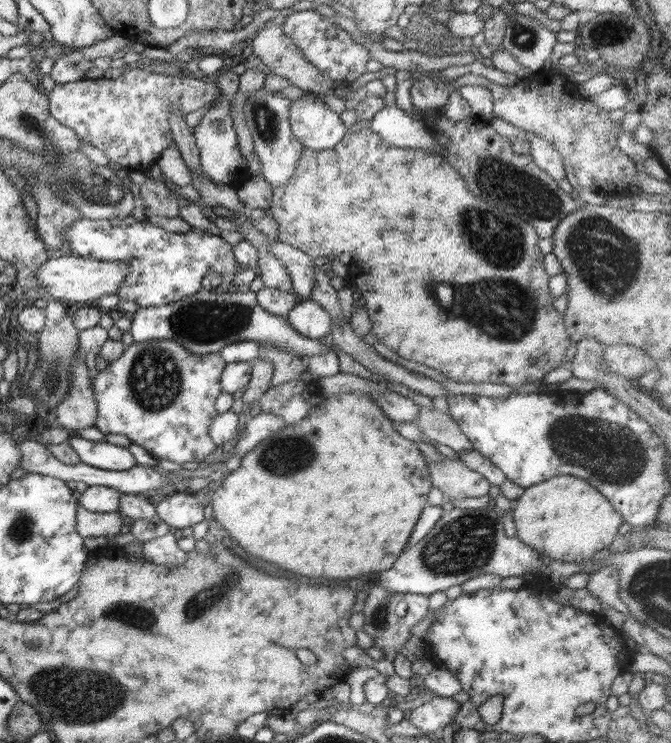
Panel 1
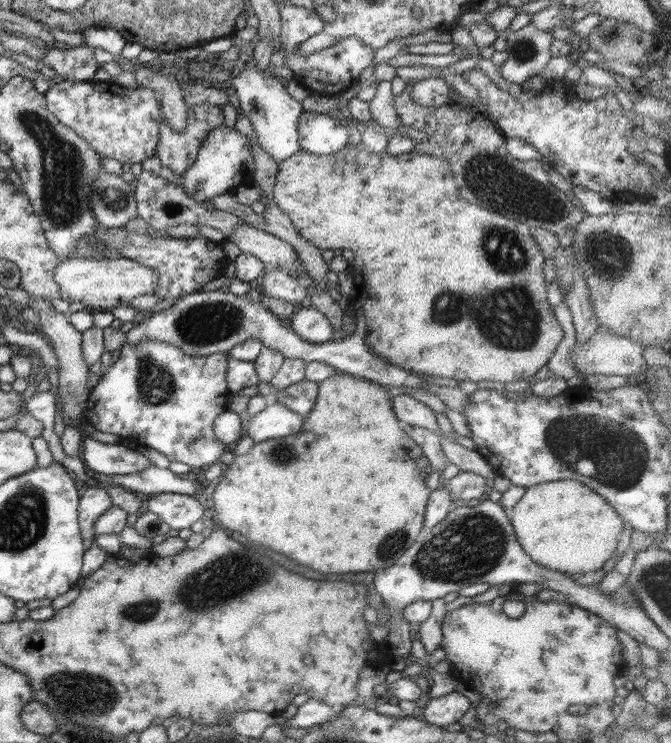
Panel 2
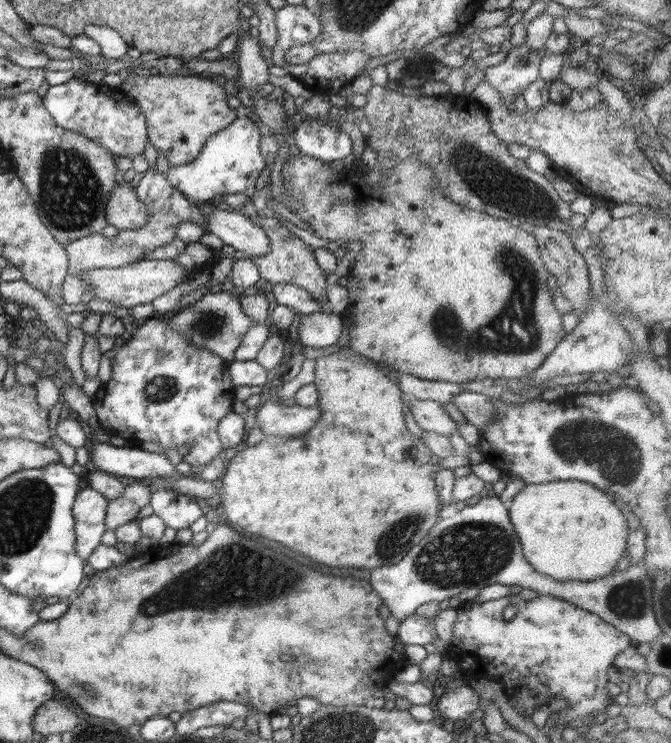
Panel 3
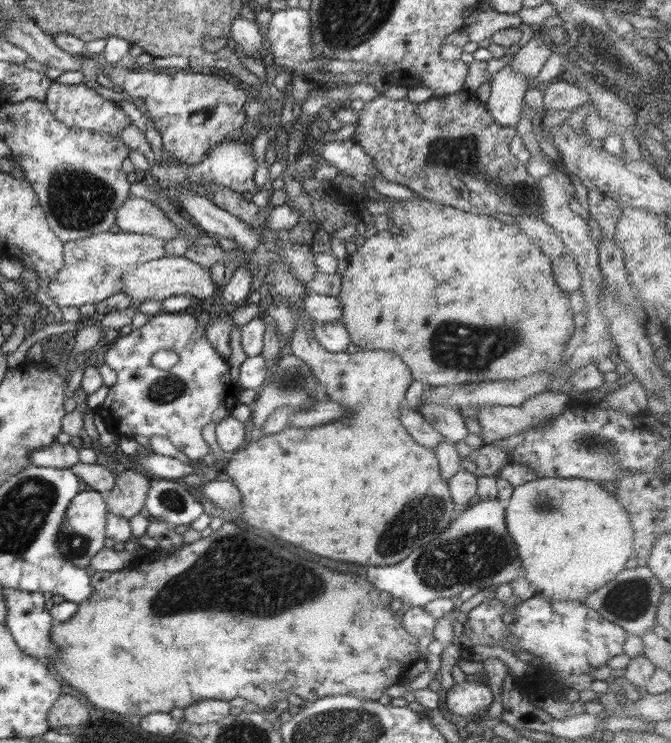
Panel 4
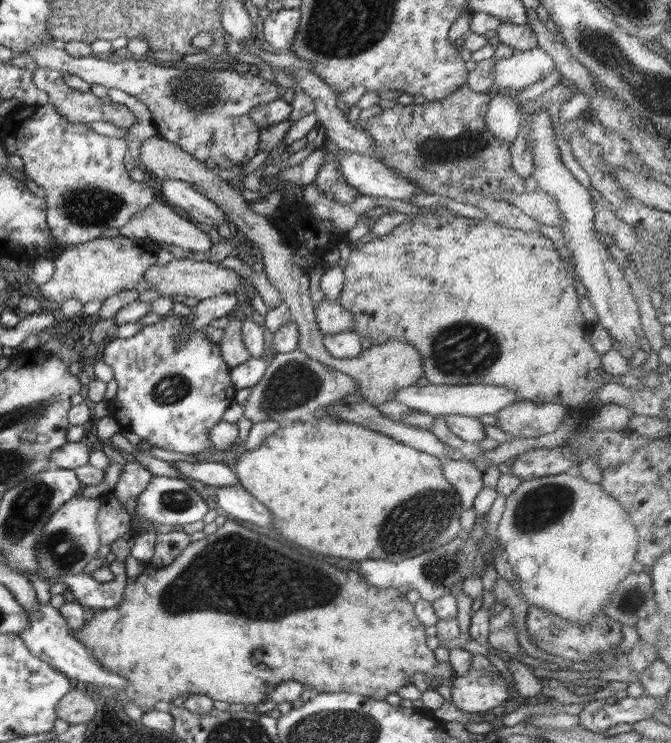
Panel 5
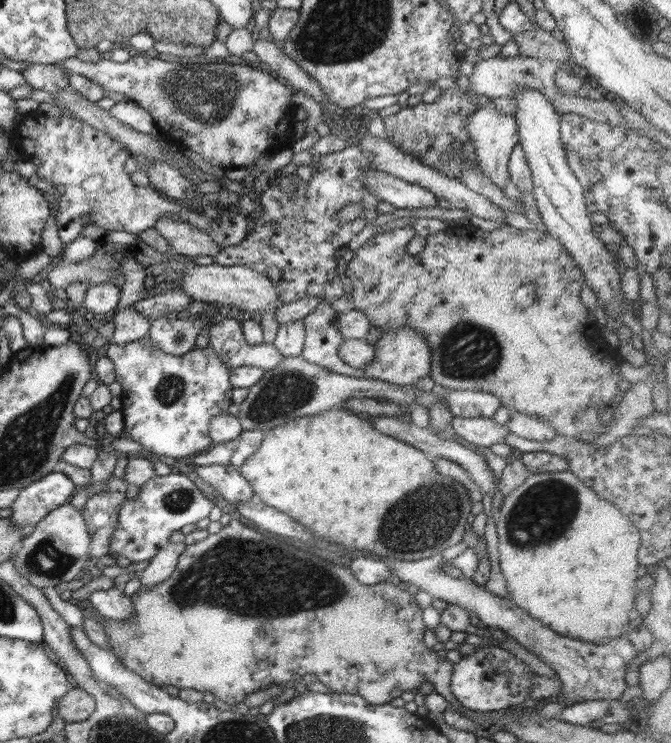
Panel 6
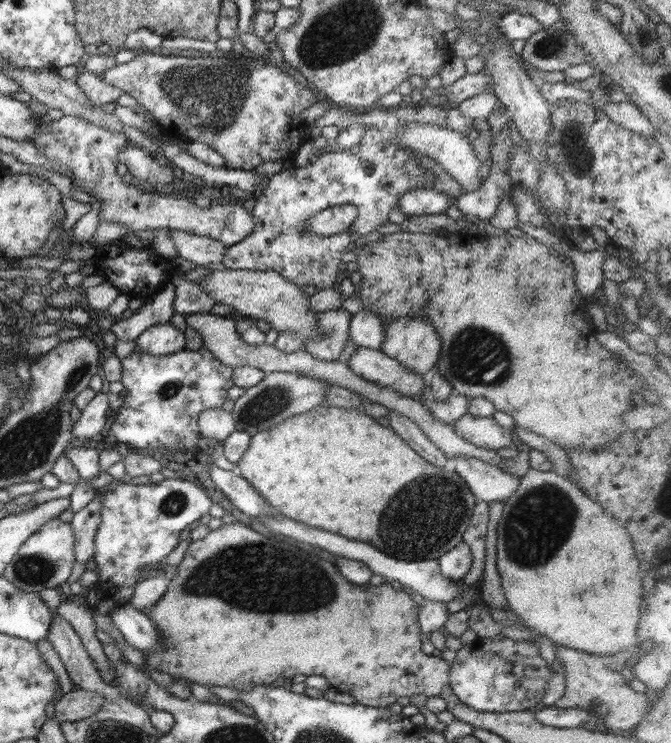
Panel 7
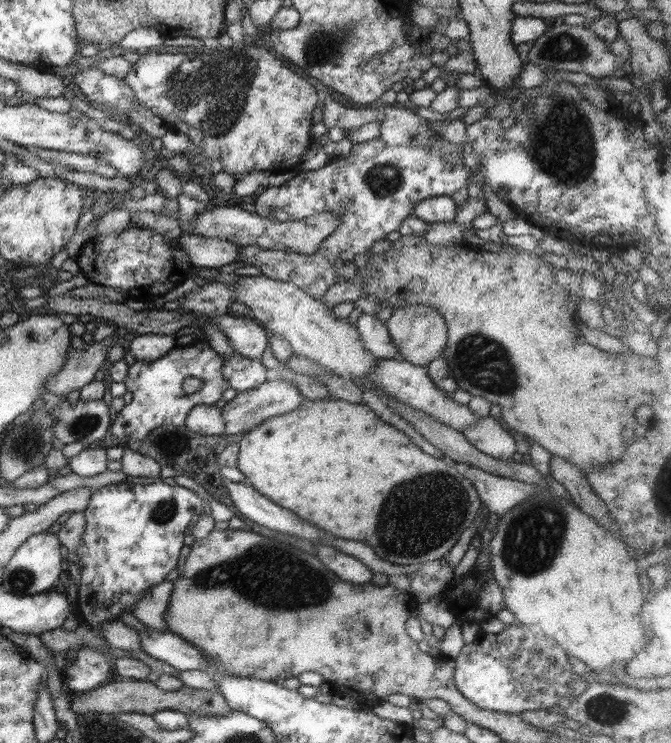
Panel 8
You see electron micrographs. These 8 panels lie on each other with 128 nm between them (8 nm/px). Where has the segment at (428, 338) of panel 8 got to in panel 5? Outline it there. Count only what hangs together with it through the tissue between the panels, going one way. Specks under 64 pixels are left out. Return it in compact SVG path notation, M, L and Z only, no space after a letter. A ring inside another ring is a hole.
M158 134L140 144L138 156L137 164L155 181L178 179L190 183L200 194L204 194L206 198L220 207L233 229L243 232L248 244L255 250L259 250L259 254L262 255L263 268L258 278L274 285L281 294L282 302L288 305L291 320L296 323L298 329L298 350L304 352L308 357L328 365L330 369L346 373L352 379L356 379L359 388L355 392L354 398L351 397L351 400L358 400L358 402L368 403L375 407L377 404L387 402L387 400L393 400L393 394L397 390L416 385L424 372L422 355L406 339L388 340L382 344L371 345L371 347L360 352L356 358L351 359L334 358L325 349L323 332L318 328L314 316L315 302L312 300L312 294L310 294L309 274L296 266L294 256L292 256L294 250L284 240L284 234L274 226L271 217L255 213L250 202L243 198L240 190L231 182L220 178L215 170L208 168L178 145L164 140Z

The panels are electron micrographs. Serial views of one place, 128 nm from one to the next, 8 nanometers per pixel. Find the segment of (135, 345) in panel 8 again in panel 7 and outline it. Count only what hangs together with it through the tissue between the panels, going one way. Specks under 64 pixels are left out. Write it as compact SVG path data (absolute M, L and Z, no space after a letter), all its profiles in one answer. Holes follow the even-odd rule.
M168 323L155 324L136 339L137 350L154 355L169 355L186 349L186 336Z

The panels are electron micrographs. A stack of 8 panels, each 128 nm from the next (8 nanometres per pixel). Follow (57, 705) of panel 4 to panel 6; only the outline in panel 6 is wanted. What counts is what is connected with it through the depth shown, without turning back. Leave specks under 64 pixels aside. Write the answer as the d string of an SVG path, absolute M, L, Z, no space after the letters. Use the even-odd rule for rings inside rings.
M73 687L59 700L57 708L60 717L69 725L86 720L95 711L95 706L93 696L81 688Z

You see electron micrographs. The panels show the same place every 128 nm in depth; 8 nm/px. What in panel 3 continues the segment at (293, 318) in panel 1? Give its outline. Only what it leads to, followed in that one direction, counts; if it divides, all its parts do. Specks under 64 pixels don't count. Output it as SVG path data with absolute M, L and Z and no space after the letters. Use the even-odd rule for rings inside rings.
M314 312L301 316L298 334L302 346L326 348L334 346L342 336L342 319L336 312Z

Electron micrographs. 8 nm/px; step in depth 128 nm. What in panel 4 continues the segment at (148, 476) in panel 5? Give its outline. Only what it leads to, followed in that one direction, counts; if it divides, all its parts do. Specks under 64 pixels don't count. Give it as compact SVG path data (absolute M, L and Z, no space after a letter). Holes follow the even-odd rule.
M126 470L115 476L114 487L106 492L107 511L127 519L145 513L144 501L148 495L151 478L138 470Z

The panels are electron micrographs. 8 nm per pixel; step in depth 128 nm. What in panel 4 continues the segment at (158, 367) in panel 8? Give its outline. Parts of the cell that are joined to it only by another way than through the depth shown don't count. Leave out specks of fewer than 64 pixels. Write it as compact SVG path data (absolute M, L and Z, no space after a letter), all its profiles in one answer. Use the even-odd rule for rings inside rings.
M158 312L144 324L132 329L128 336L118 336L104 354L104 362L113 368L117 381L110 387L106 400L94 411L104 419L110 433L128 439L134 436L164 437L179 451L189 457L192 463L202 463L202 458L210 454L211 447L202 436L202 429L210 423L220 423L231 415L238 403L242 390L230 377L228 359L222 358L206 337L204 326L194 315ZM158 350L172 350L179 356L178 363L170 369L160 369L152 363L152 356Z

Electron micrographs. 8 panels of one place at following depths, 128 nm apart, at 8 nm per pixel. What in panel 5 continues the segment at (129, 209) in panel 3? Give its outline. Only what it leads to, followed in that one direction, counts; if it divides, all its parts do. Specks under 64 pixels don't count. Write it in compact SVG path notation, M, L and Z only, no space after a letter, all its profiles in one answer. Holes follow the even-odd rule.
M160 198L146 210L134 214L132 220L126 222L119 230L120 234L128 238L147 238L156 242L167 242L193 252L209 253L214 241L213 234L207 233L200 225L193 223L186 215Z

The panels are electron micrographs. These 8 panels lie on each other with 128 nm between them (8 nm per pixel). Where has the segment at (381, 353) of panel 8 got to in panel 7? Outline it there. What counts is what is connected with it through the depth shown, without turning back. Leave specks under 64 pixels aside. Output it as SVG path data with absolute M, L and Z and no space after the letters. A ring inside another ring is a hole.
M362 308L351 316L349 336L358 347L380 350L384 340L383 323L376 313Z

